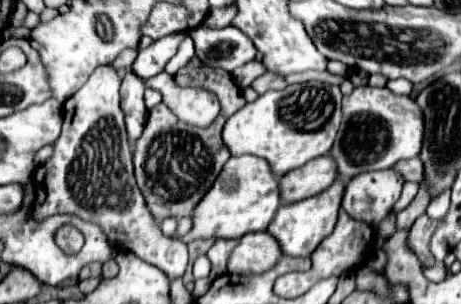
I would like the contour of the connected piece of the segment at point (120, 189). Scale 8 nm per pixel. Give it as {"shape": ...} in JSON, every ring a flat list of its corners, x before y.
{"shape":[[110,64,100,66,90,80,66,100,62,134,52,144,52,156,34,174,34,212,36,218,76,214,84,220,96,220,114,248,126,246,140,260,160,268,174,280,180,278,188,266,188,248,182,240,168,238,160,232,158,222,148,212,136,188,132,152,124,132,124,114,120,110,120,82,116,68]]}

